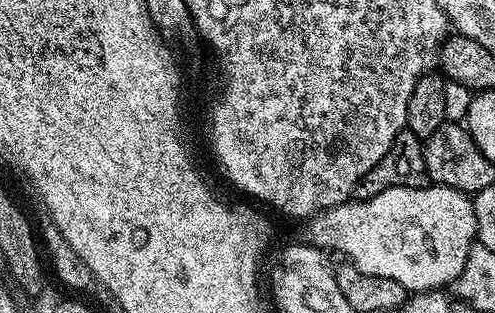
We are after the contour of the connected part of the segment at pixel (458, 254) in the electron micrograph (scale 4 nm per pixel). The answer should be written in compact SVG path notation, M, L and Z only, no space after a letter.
M429 183L423 188L394 186L390 190L382 190L382 194L374 194L374 198L369 200L353 198L345 204L317 212L307 221L307 239L317 248L341 252L347 263L353 264L362 274L398 282L405 293L440 290L451 285L458 274L462 274L462 266L466 266L466 258L473 244L477 243L476 215L472 202L473 197L469 193L441 184Z

